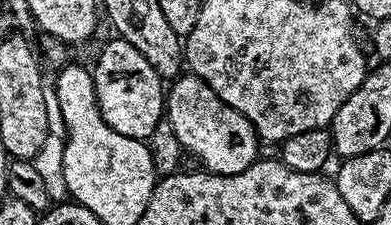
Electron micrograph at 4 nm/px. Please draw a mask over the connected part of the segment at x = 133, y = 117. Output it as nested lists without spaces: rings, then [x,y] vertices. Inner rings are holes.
[[[121,38],[113,39],[101,50],[91,69],[99,111],[114,132],[147,140],[162,121],[166,110],[164,82],[134,46]]]

